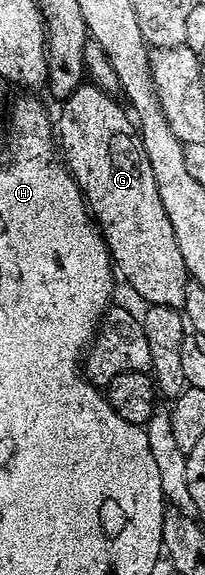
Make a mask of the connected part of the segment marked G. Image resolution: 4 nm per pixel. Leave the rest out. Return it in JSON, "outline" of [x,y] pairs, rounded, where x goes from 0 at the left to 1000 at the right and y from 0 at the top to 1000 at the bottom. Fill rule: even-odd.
{"outline":[[[405,144],[371,158],[351,158],[327,176],[298,177],[288,190],[302,191],[283,203],[273,197],[273,245],[298,271],[302,266],[322,271],[317,292],[395,329],[478,397],[498,400],[551,466],[595,473],[600,485],[698,517],[712,530],[795,530],[883,539],[907,527],[917,483],[878,430],[859,424],[859,402],[839,402],[800,353],[780,353],[761,304],[741,304],[741,283],[722,283],[722,270],[659,212],[576,172],[454,144]]]}

